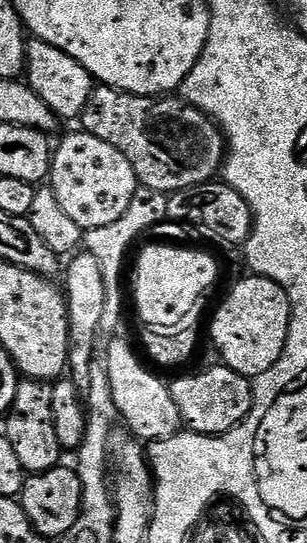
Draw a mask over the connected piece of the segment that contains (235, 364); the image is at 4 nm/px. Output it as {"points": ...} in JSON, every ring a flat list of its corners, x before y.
{"points":[[246,275,243,281,238,281,234,285,234,290,226,297,226,302,214,313,214,322,210,325,210,337,214,340,214,345,218,348,221,364,228,366,232,371,248,378,255,378,280,355,286,346,288,331,290,330,290,300,286,291,279,287,272,279,257,275]]}

